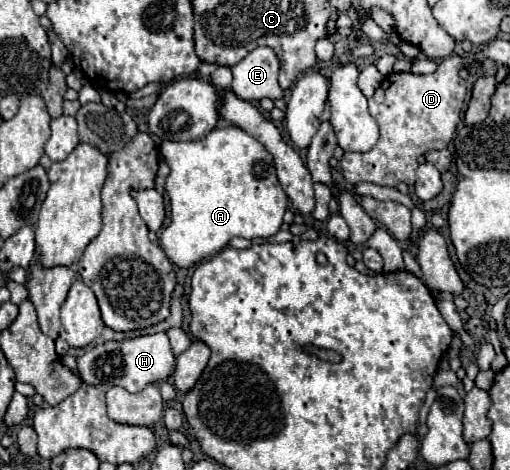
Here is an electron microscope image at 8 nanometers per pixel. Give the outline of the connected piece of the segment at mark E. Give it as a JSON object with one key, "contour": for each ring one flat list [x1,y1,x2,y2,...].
{"contour":[[258,47,258,49,250,51,240,63,236,63,232,67,232,75,234,75,232,91,234,91,234,95,238,95,244,101,260,101,264,97,280,99,284,93,278,85,278,69,280,69,278,57,270,47]]}

